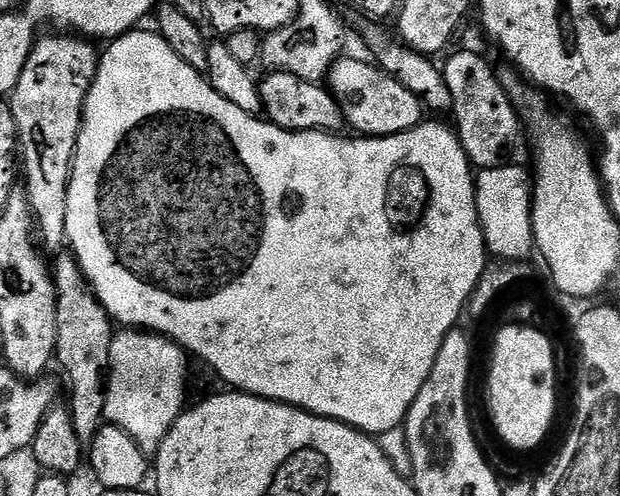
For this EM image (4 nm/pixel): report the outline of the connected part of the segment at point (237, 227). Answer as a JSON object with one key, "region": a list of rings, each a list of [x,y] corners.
{"region":[[[142,31],[127,32],[126,35],[109,41],[105,45],[106,52],[104,48],[98,61],[98,73],[94,75],[94,81],[82,111],[82,129],[74,151],[74,168],[70,172],[68,214],[66,215],[68,248],[81,266],[86,279],[93,286],[98,301],[104,306],[104,310],[110,315],[111,321],[115,325],[125,326],[130,330],[157,332],[160,336],[166,336],[168,339],[176,341],[180,347],[186,349],[191,357],[199,356],[226,383],[223,385],[229,386],[231,389],[246,392],[249,396],[275,400],[277,404],[291,404],[294,408],[301,408],[302,411],[310,412],[314,416],[326,416],[330,420],[339,420],[341,424],[348,424],[351,428],[357,428],[358,431],[367,434],[395,431],[405,421],[412,402],[416,402],[424,382],[428,382],[428,378],[432,374],[432,366],[436,362],[436,354],[440,354],[440,346],[444,342],[444,338],[448,333],[455,331],[457,324],[454,323],[464,316],[464,309],[467,307],[470,295],[488,265],[486,239],[482,236],[482,223],[478,221],[478,207],[474,191],[476,172],[466,156],[464,146],[458,140],[457,131],[449,123],[446,123],[447,125],[437,124],[436,121],[427,119],[418,127],[408,129],[406,132],[394,133],[391,136],[354,138],[356,140],[349,140],[348,137],[342,136],[343,134],[333,132],[290,132],[287,128],[281,128],[257,115],[240,110],[240,106],[232,106],[232,102],[228,102],[228,98],[216,94],[216,90],[203,73],[188,66],[188,62],[184,62],[184,58],[180,58],[180,54],[176,54],[176,50],[172,50],[172,46],[168,46],[166,39],[157,31]]]}

